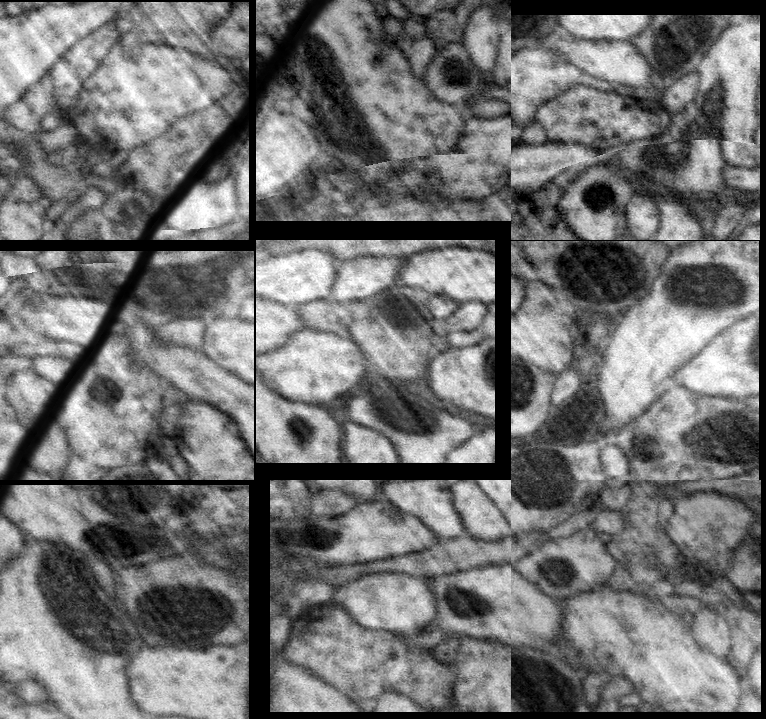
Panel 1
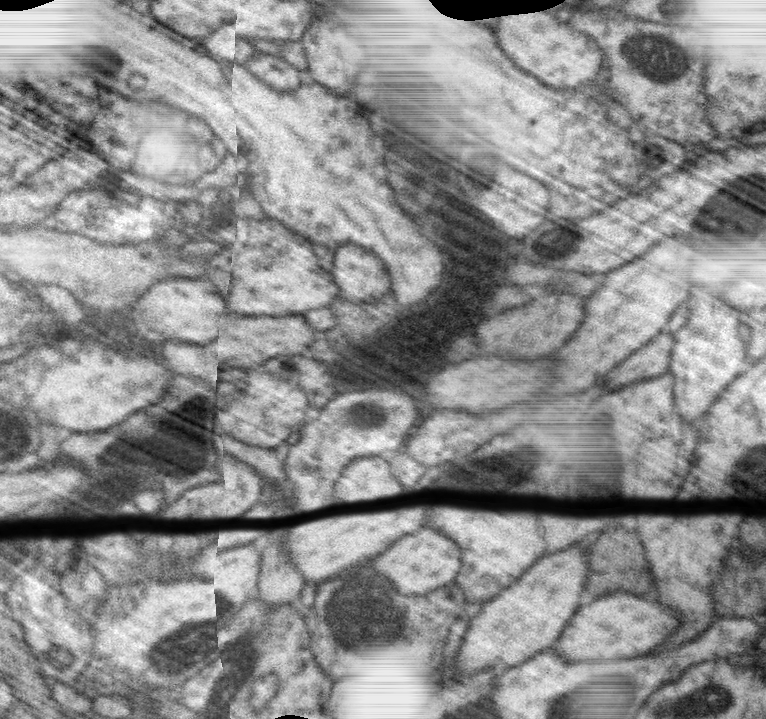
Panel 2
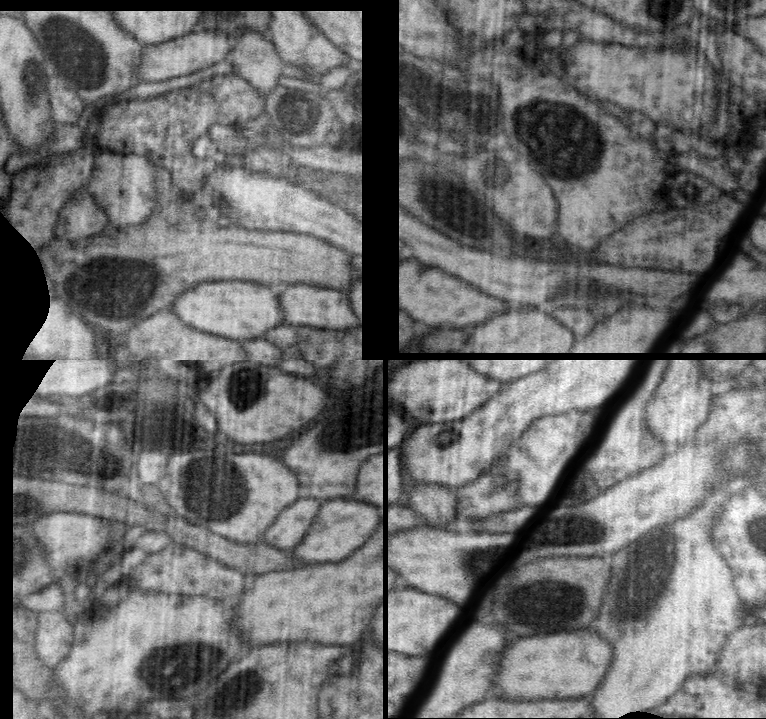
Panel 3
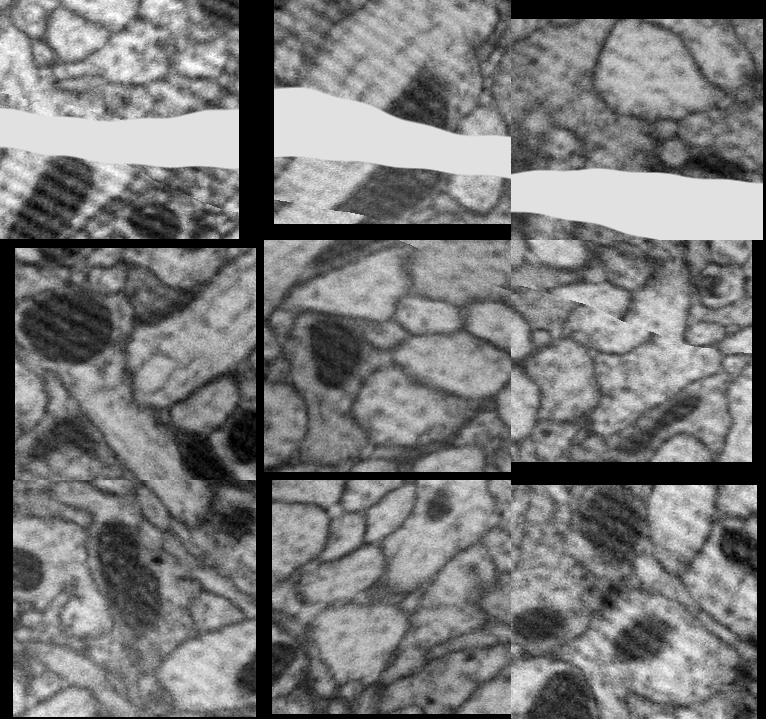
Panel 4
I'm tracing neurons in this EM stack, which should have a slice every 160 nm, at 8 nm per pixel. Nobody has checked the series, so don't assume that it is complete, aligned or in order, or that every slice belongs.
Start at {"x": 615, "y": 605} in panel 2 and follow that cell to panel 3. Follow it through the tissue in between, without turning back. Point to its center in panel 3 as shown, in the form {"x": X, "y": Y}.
{"x": 565, "y": 666}

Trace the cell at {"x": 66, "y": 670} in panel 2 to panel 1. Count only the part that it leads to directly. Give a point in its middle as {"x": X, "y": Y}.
{"x": 710, "y": 631}

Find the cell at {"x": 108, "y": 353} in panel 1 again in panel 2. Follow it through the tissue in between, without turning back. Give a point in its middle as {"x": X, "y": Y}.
{"x": 633, "y": 454}

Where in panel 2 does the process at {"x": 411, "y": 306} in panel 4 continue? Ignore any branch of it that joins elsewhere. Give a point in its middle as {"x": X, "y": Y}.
{"x": 273, "y": 273}

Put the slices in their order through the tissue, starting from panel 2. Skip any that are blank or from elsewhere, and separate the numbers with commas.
2, 3, 1, 4

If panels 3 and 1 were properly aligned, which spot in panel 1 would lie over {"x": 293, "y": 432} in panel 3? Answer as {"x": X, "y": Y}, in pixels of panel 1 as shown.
{"x": 454, "y": 408}

